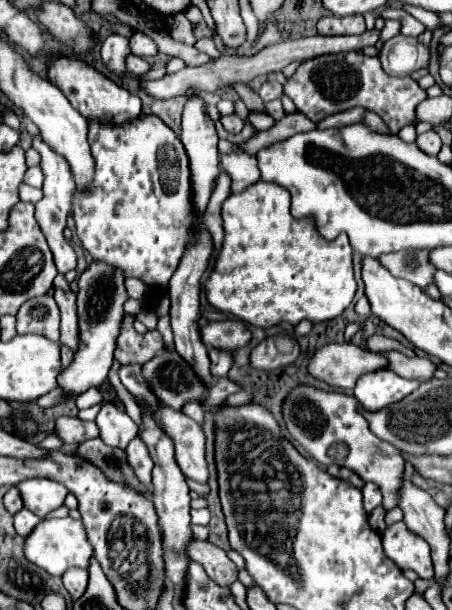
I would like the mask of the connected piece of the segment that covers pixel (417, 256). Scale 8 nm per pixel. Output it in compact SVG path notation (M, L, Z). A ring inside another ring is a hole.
M400 250L382 254L380 264L384 264L396 278L408 280L422 290L426 290L434 282L436 266L430 262L430 250Z

